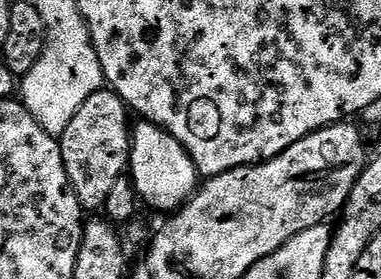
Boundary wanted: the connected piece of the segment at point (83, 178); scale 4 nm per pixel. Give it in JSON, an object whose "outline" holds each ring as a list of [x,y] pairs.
{"outline":[[[103,89],[92,93],[76,117],[68,121],[68,129],[60,137],[64,169],[70,178],[73,191],[84,209],[105,208],[108,192],[120,181],[130,166],[130,144],[132,142],[132,112],[116,92]]]}

